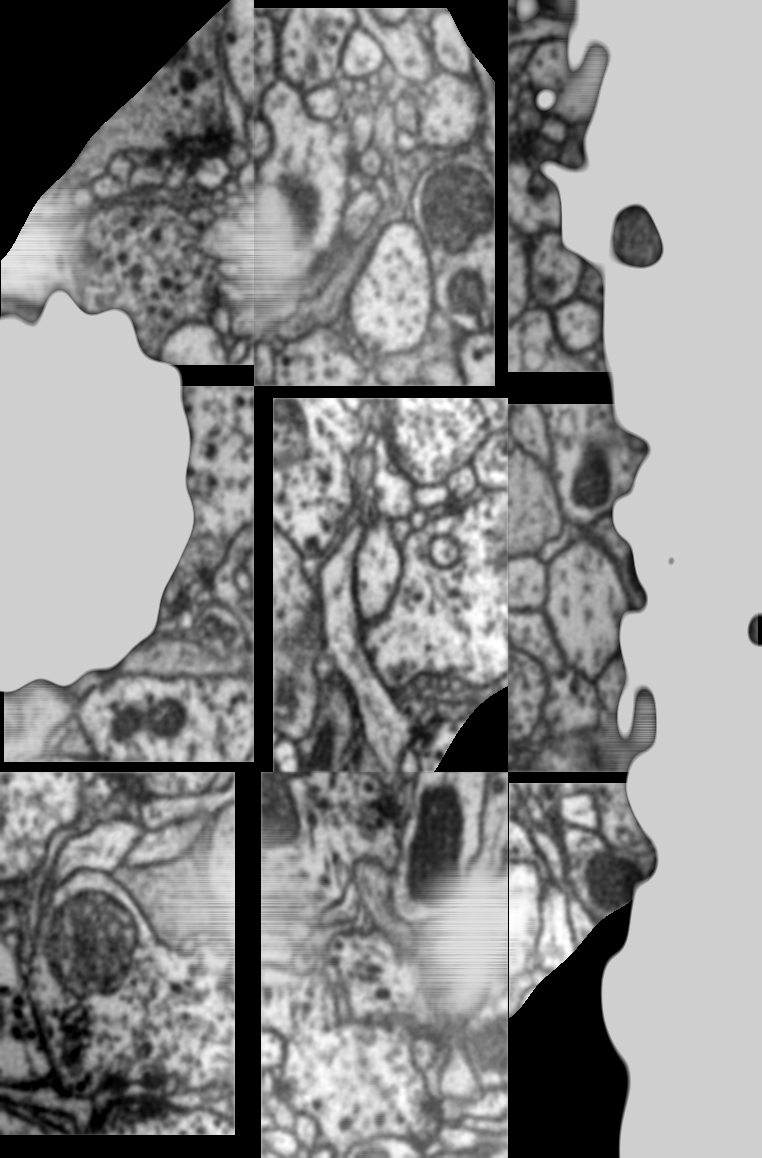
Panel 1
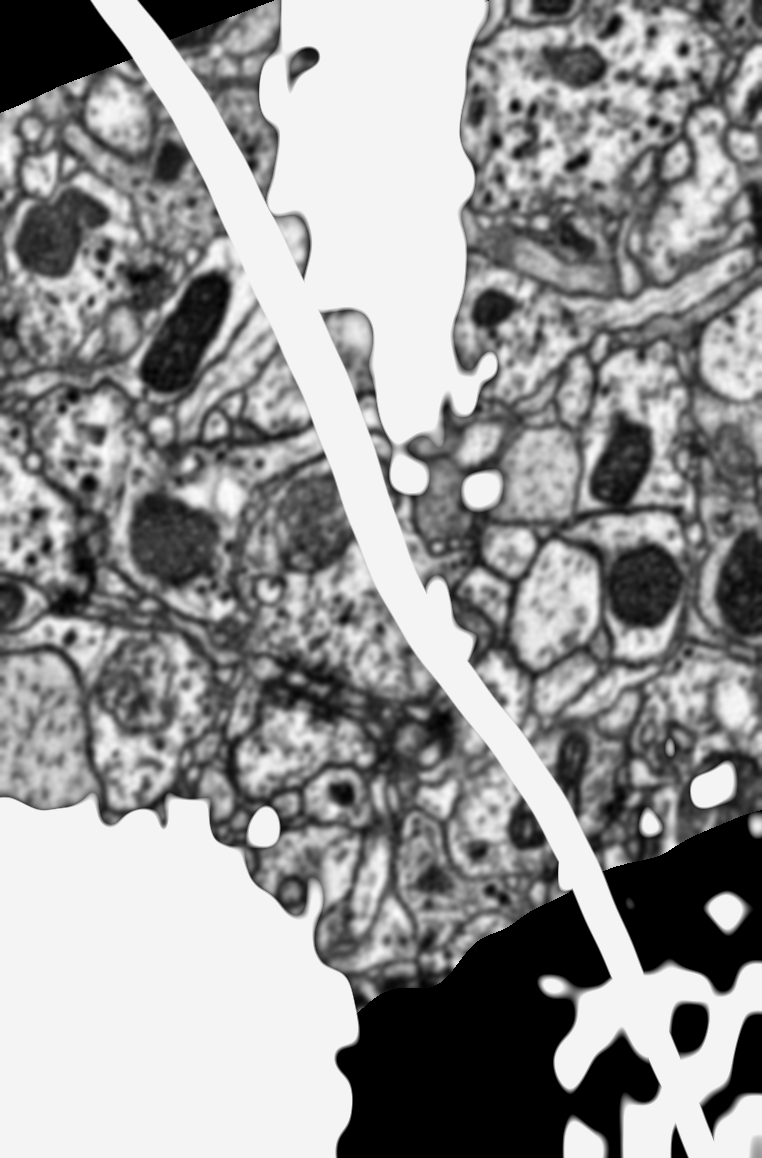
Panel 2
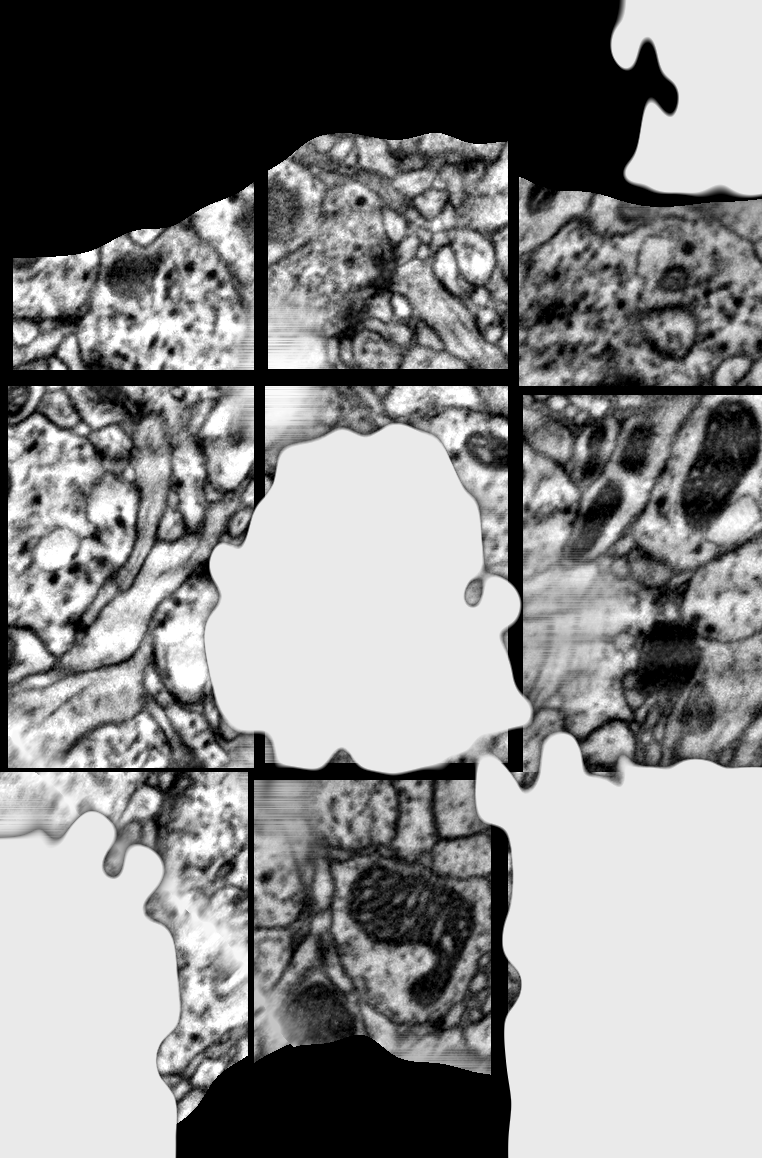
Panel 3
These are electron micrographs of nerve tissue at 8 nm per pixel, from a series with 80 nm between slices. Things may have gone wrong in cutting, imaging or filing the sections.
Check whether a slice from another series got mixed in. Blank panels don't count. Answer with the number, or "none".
none

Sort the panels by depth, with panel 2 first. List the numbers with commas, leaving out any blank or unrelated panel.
2, 1, 3

